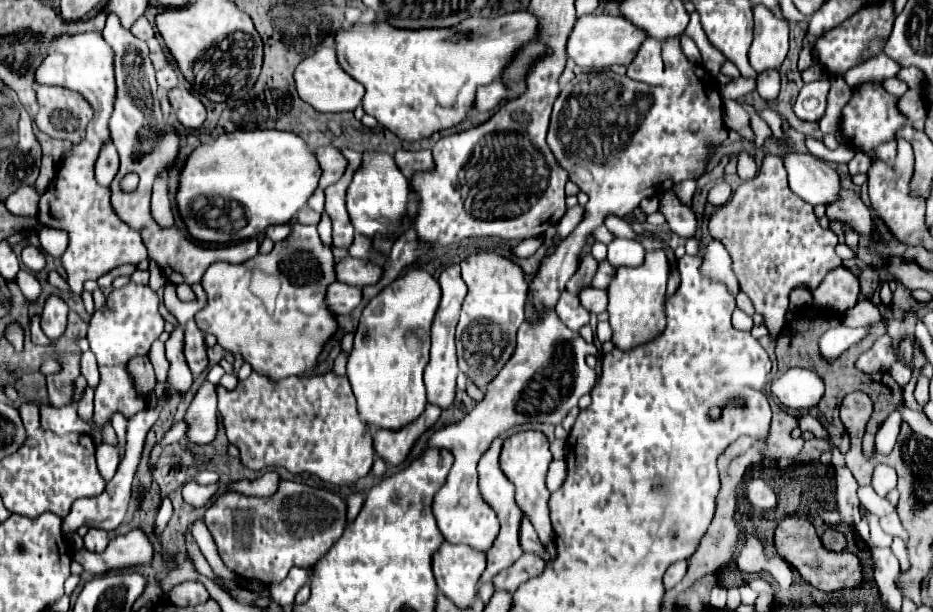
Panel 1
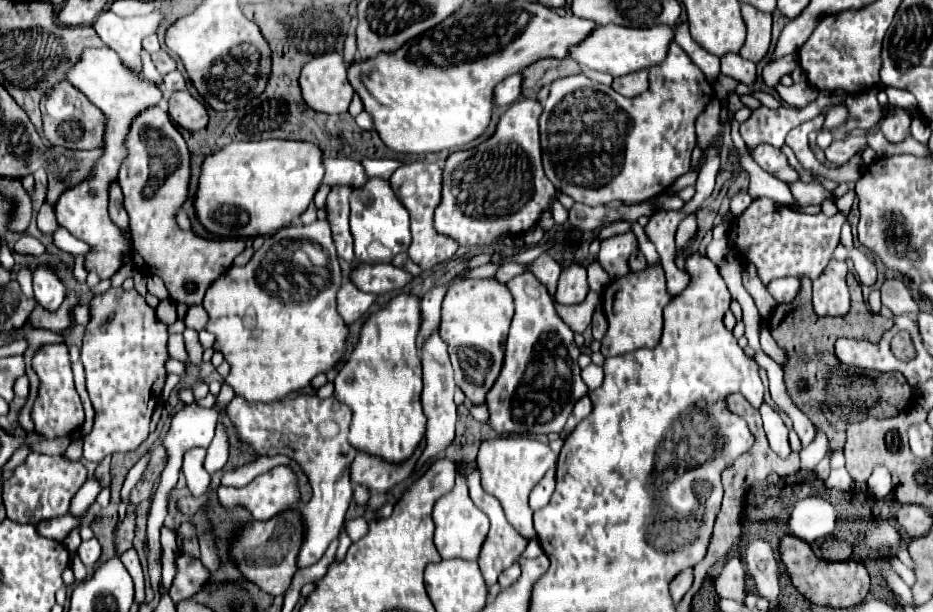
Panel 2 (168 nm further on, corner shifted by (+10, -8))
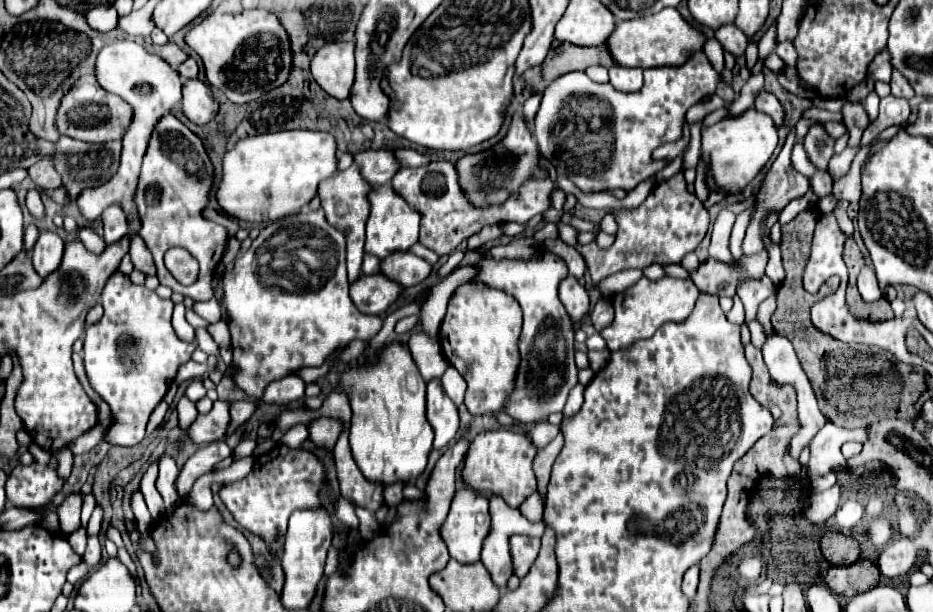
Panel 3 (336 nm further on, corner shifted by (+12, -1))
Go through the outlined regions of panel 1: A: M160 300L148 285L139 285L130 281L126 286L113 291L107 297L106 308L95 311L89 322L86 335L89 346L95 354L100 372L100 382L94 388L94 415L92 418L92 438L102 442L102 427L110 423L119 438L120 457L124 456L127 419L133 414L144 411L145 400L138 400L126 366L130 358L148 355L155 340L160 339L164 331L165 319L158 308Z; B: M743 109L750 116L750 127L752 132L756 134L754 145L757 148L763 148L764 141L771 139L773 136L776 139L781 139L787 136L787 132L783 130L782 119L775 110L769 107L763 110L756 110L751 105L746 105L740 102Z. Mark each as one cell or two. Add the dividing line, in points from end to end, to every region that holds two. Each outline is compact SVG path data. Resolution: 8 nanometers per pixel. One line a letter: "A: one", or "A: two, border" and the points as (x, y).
A: two, border (126, 419), (117, 410), (111, 416), (110, 422)
B: two, border (757, 110), (756, 113), (769, 127), (772, 135)

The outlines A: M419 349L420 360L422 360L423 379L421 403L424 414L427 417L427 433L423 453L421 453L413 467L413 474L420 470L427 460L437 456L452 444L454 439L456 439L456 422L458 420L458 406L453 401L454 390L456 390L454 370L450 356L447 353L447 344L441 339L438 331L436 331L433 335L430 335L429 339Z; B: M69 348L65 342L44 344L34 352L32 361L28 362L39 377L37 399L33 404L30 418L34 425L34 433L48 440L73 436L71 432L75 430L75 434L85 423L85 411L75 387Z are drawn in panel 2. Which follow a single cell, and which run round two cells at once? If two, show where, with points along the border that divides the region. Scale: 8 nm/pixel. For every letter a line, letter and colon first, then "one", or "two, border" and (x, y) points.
A: one
B: one

